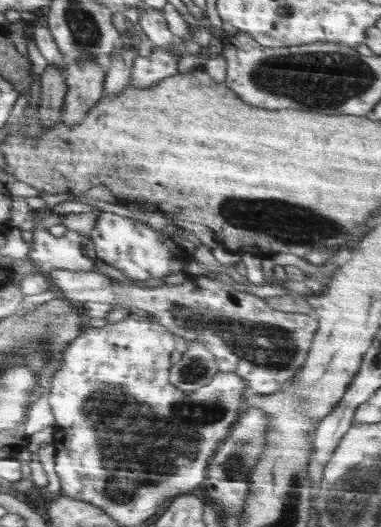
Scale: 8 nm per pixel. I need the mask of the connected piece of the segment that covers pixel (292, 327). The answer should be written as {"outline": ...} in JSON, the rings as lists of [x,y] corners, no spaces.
{"outline":[[[95,267],[91,271],[68,271],[54,269],[48,273],[53,280],[54,289],[59,292],[59,297],[74,303],[88,304],[108,303],[119,306],[135,307],[146,311],[155,317],[169,333],[178,339],[184,339],[186,344],[190,341],[202,341],[206,348],[216,356],[218,372],[234,372],[244,378],[246,389],[253,394],[268,395],[279,392],[292,377],[297,375],[307,358],[307,352],[313,344],[315,332],[319,327],[319,320],[315,320],[304,313],[290,313],[272,309],[266,304],[264,298],[256,297],[250,293],[237,291],[235,287],[228,289],[228,303],[222,297],[224,291],[210,291],[200,289],[196,283],[182,283],[182,285],[158,285],[155,288],[146,288],[138,285],[140,281],[130,278],[130,283],[117,283],[110,277],[98,273]]]}

